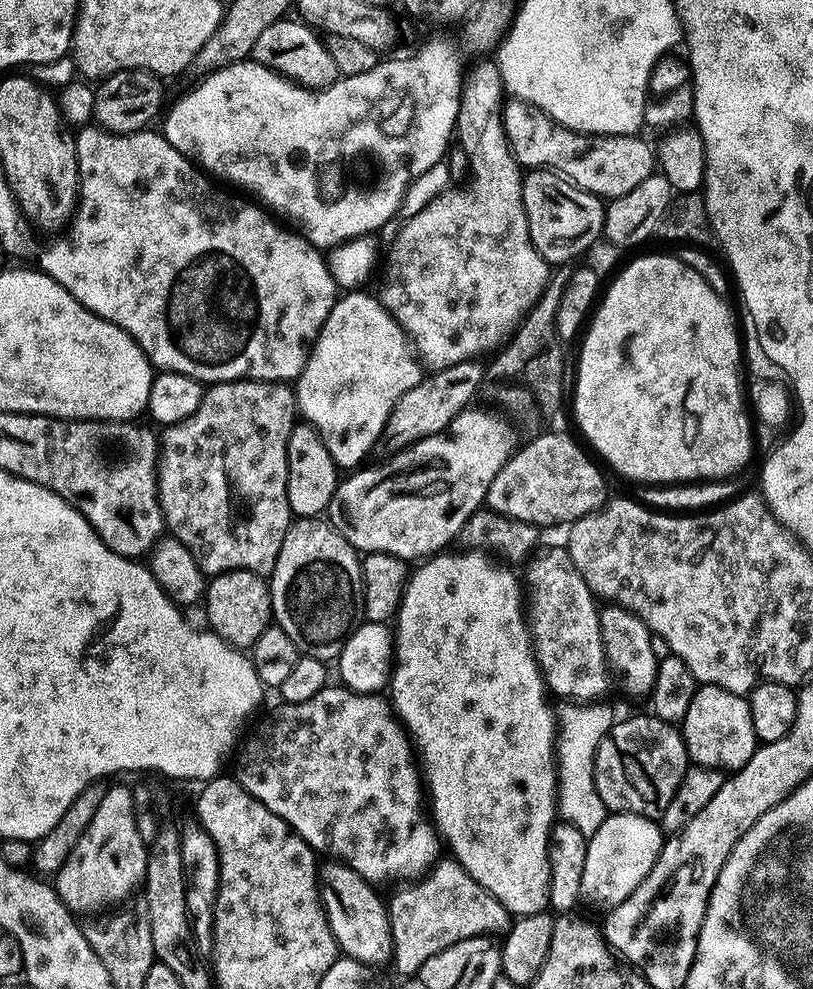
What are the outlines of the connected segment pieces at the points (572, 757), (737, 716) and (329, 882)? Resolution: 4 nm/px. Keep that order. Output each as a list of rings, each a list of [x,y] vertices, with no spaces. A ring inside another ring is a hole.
[[[588,702],[578,706],[582,708],[564,708],[558,712],[558,731],[554,739],[554,763],[558,769],[558,812],[586,837],[593,836],[609,815],[596,789],[596,751],[601,738],[607,736],[612,727],[614,715],[606,705],[596,703],[600,702]]]
[[[713,684],[697,687],[694,702],[690,702],[690,710],[686,710],[682,721],[682,735],[689,761],[701,768],[741,768],[750,762],[758,747],[747,699],[741,693],[728,692]]]
[[[347,863],[323,865],[322,894],[328,913],[328,924],[336,938],[339,951],[345,957],[369,966],[384,964],[393,959],[392,922],[389,909],[380,901],[373,885],[360,876]]]

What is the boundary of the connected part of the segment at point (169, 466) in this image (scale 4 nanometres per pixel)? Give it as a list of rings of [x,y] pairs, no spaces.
[[[230,380],[227,384],[214,384],[205,391],[200,400],[198,410],[194,415],[187,416],[182,422],[167,425],[163,429],[164,437],[158,440],[158,499],[160,511],[163,515],[167,531],[190,550],[190,554],[198,562],[205,574],[219,574],[233,572],[245,568],[248,572],[261,574],[271,573],[276,564],[278,550],[282,550],[282,538],[286,538],[286,530],[294,517],[288,505],[288,463],[286,462],[286,446],[292,433],[292,425],[298,420],[298,405],[295,391],[287,383],[273,382],[271,380]]]

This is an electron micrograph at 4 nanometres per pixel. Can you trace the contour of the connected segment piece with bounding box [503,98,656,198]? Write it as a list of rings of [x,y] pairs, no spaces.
[[[509,99],[503,105],[504,132],[512,145],[517,164],[525,169],[554,168],[563,172],[579,188],[601,198],[630,194],[638,182],[654,175],[656,160],[652,148],[639,135],[601,136],[590,132],[576,132],[558,124],[538,106],[527,100]]]

